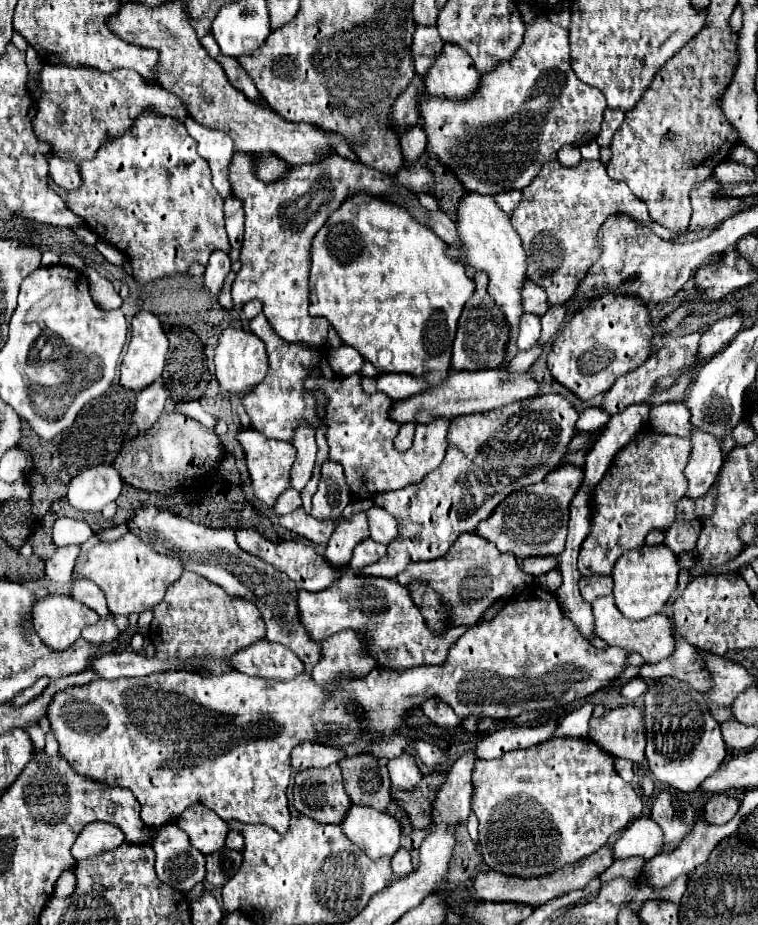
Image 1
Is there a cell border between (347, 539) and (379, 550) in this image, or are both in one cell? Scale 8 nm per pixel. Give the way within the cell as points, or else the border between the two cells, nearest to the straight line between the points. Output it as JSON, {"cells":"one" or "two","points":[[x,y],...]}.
{"cells":"two","points":[[349,567],[355,547],[361,541],[364,541],[367,537],[370,537]]}

